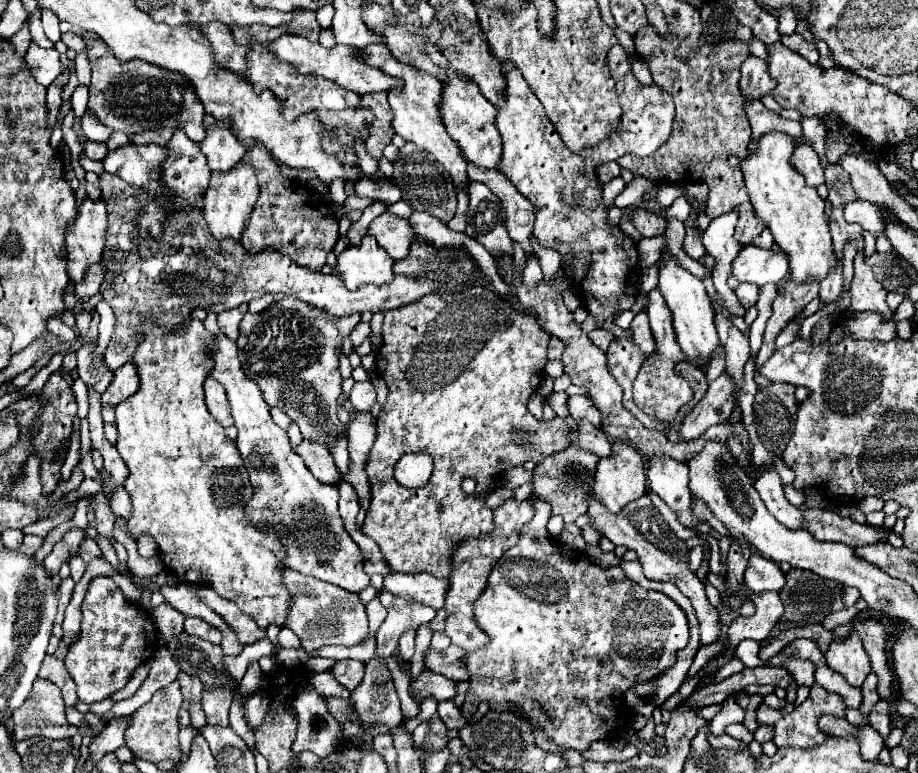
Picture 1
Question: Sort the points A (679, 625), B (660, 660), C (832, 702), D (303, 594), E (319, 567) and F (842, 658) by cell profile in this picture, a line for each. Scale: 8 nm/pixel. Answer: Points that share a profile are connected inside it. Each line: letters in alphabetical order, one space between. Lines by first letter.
A B
C
D
E
F

